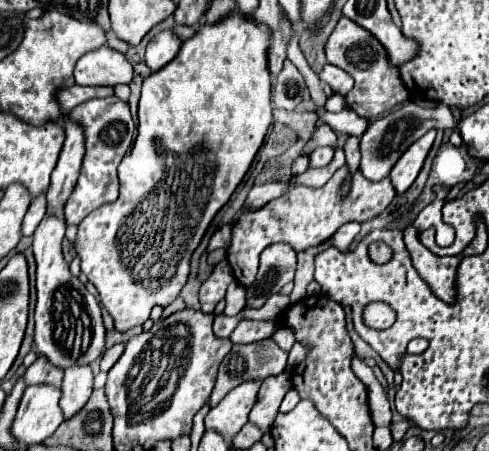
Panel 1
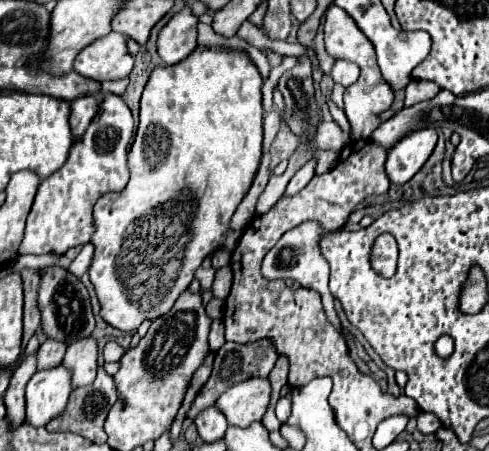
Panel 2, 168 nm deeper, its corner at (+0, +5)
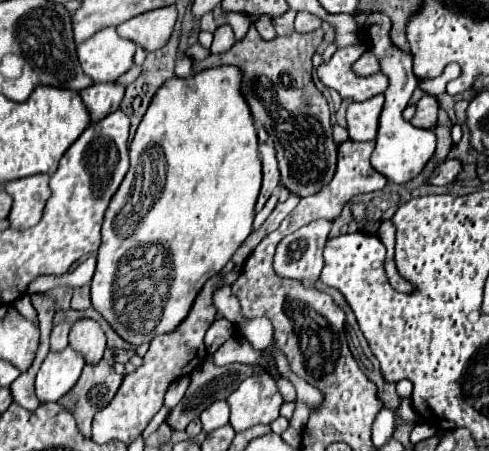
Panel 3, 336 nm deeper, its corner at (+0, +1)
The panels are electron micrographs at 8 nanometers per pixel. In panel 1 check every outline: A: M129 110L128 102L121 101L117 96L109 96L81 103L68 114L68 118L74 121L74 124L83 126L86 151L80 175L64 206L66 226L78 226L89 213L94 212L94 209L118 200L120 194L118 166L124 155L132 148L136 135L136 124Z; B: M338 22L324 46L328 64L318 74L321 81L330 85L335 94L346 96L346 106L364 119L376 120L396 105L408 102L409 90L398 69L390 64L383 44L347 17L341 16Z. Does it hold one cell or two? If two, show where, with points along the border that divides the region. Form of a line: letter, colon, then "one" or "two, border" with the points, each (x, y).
A: one
B: two, border (328, 64), (334, 64), (342, 68), (352, 78), (353, 85), (346, 95)

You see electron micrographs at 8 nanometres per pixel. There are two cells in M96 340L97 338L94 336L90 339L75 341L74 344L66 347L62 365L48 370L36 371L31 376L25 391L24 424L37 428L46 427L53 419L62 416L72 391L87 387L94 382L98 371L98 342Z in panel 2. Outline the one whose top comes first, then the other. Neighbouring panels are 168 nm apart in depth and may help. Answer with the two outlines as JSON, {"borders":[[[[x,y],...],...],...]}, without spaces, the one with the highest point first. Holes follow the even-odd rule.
{"borders":[[[[97,338],[77,340],[66,347],[62,365],[70,373],[72,391],[92,384],[98,371]]],[[[63,365],[36,371],[26,385],[24,424],[46,427],[62,416],[71,393],[70,373]]]]}

